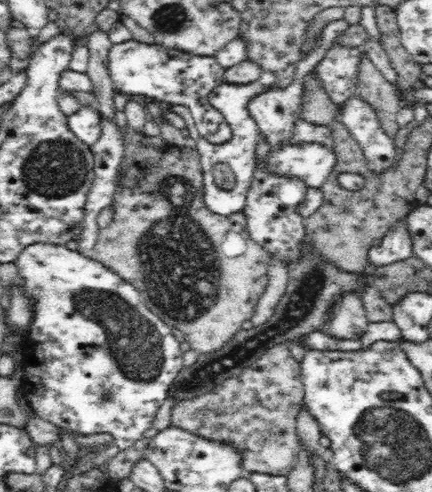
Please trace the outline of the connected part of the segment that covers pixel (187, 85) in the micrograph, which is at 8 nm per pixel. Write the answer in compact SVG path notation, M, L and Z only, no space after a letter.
M136 40L113 45L108 55L108 73L116 91L127 96L143 95L166 104L186 106L199 134L214 144L224 143L232 137L224 116L208 102L208 95L224 82L224 72L224 66L220 66L214 56L200 56Z

